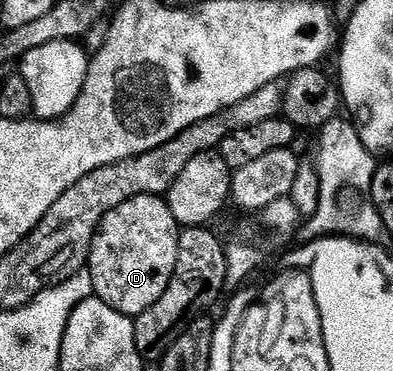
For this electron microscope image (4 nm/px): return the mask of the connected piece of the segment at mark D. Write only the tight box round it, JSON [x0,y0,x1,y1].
[87,196,182,318]

